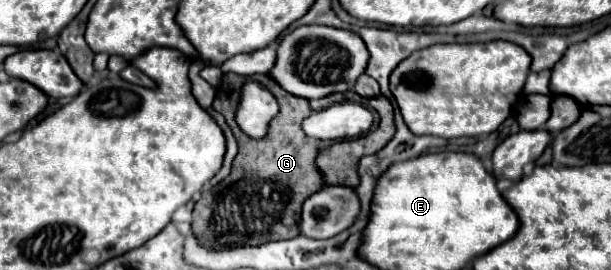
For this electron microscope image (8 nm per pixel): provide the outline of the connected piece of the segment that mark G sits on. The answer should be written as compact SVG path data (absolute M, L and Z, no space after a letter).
M223 75L213 109L223 113L227 125L231 127L239 153L233 159L233 167L227 179L223 179L213 193L205 195L195 203L193 209L193 235L197 241L213 251L231 247L257 247L271 241L293 239L299 235L299 211L303 201L323 187L323 175L315 167L315 155L319 149L331 145L329 141L319 141L307 137L301 129L301 121L311 115L307 99L299 99L295 95L287 95L283 89L269 79L269 75L253 77L255 81L269 87L275 99L281 103L281 111L269 123L269 131L263 139L247 137L237 121L235 111L239 107L241 89L249 81L241 75Z

